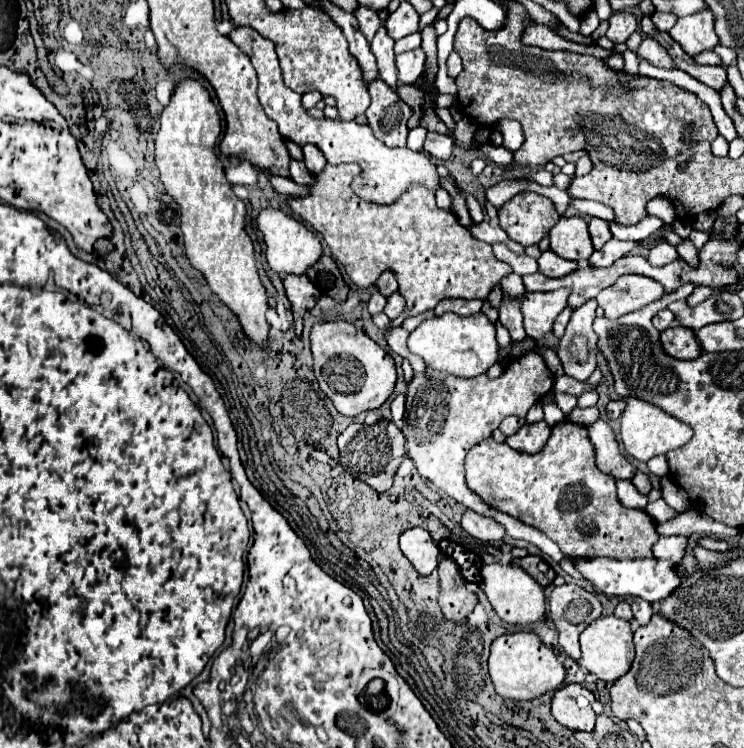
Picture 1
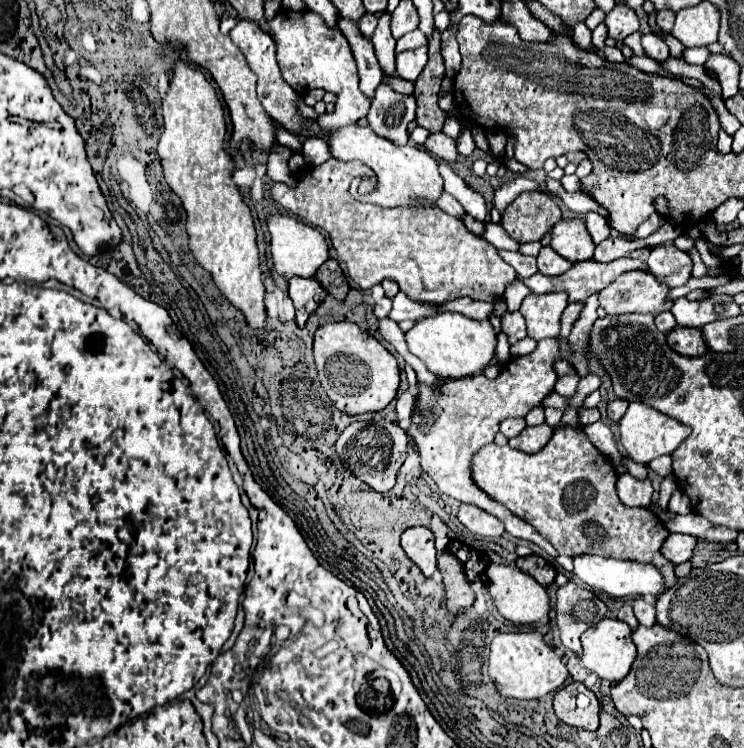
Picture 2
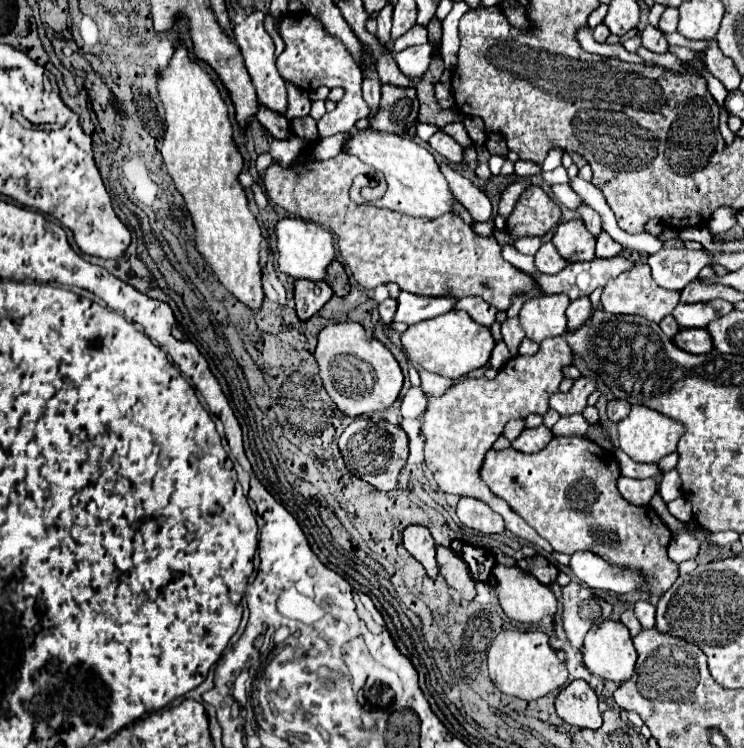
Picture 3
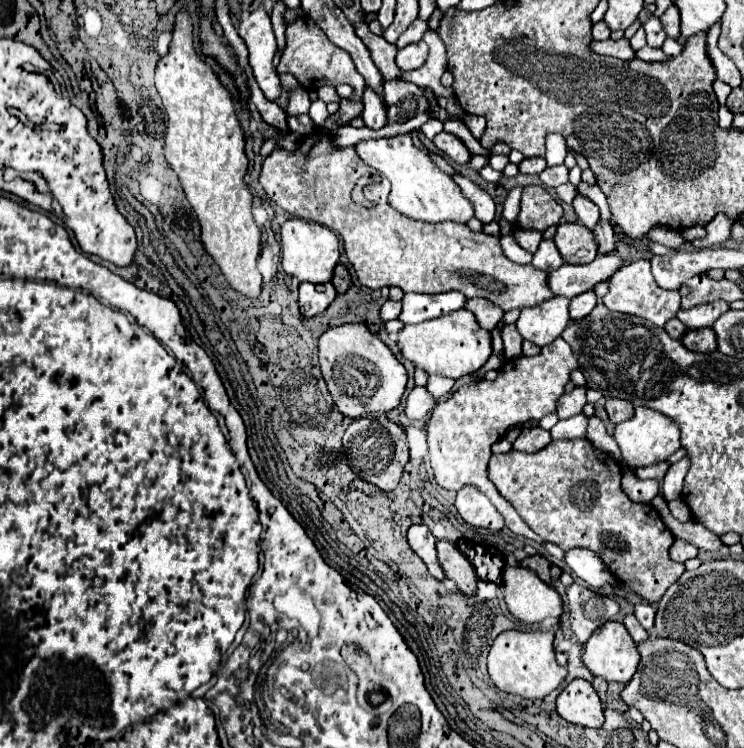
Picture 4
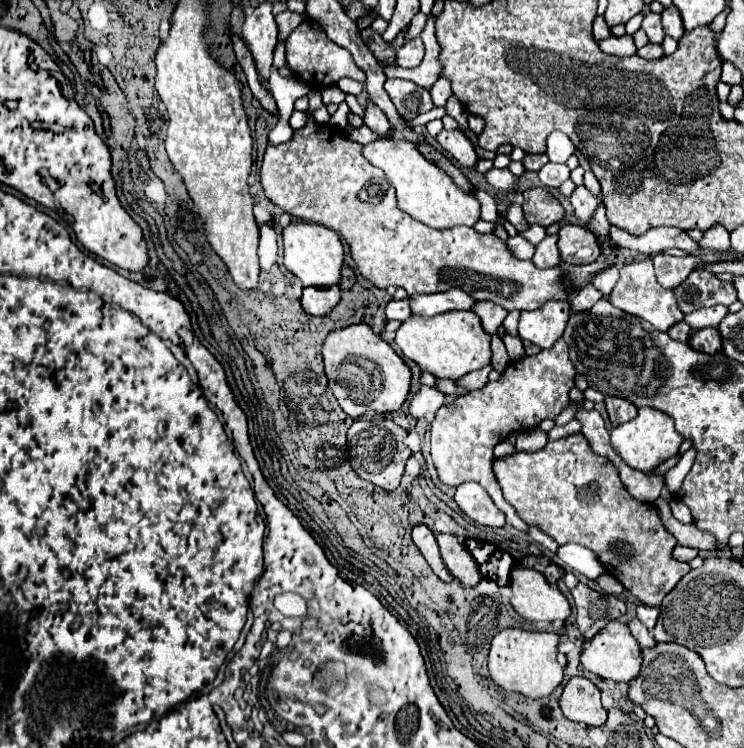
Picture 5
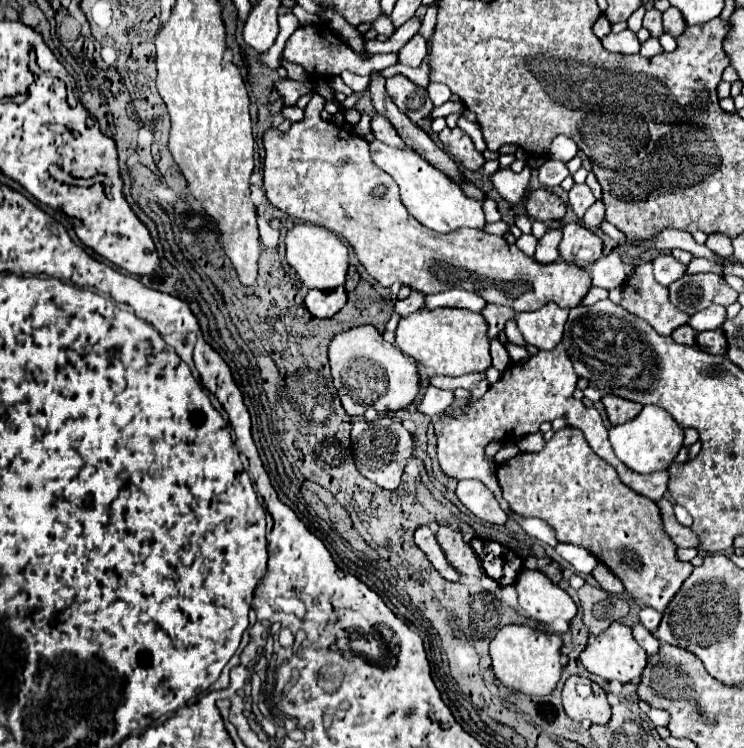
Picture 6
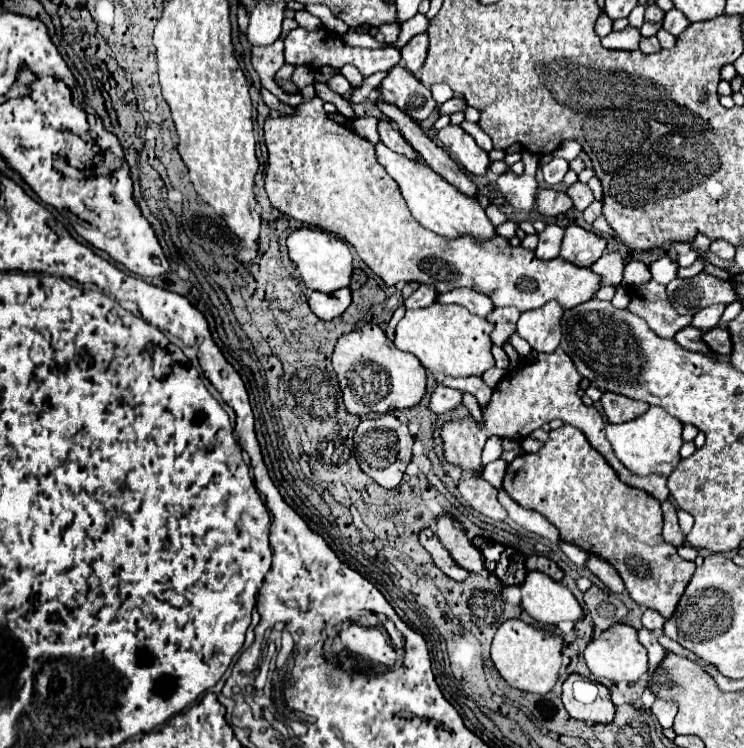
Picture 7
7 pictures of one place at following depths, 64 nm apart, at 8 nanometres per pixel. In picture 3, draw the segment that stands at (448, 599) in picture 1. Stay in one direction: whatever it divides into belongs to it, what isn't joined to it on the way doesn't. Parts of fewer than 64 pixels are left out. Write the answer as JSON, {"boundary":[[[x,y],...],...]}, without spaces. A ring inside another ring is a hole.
{"boundary":[[[438,548],[436,554],[438,566],[440,566],[440,574],[444,576],[446,584],[458,592],[460,600],[474,600],[476,590],[474,590],[474,580],[468,572],[468,566],[464,564],[464,560],[460,556],[456,556],[456,552],[452,548]]]}

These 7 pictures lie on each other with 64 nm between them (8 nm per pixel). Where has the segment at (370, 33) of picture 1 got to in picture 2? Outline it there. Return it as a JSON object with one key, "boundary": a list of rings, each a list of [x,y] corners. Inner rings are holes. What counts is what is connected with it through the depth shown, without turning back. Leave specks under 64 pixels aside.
{"boundary":[[[364,14],[362,18],[360,18],[360,22],[358,22],[358,26],[360,26],[360,32],[364,34],[364,36],[372,36],[374,34],[374,28],[376,28],[376,24],[378,24],[378,18],[374,16],[374,14]]]}

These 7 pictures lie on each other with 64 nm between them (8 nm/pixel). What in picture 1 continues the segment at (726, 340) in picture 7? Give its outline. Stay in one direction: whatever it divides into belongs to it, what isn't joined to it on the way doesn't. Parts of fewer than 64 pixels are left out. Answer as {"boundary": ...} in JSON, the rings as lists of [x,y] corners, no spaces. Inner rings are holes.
{"boundary":[[[682,326],[666,328],[660,334],[660,342],[662,342],[664,352],[668,352],[668,356],[678,358],[678,360],[694,360],[696,356],[702,354],[694,332]]]}

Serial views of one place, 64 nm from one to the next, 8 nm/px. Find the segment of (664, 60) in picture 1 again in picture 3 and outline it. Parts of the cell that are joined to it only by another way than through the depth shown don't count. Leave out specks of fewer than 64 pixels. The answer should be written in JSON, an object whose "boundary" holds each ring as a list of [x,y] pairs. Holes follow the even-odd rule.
{"boundary":[[[646,26],[642,30],[642,46],[648,48],[650,52],[656,52],[656,54],[668,52],[668,42],[666,42],[664,34],[652,26]]]}

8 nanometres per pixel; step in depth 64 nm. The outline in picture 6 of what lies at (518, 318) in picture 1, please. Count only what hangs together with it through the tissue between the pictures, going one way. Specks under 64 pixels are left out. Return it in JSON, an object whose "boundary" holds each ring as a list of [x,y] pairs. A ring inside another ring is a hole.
{"boundary":[[[508,342],[508,344],[506,344],[506,350],[508,350],[512,362],[524,362],[524,360],[528,358],[528,352],[526,352],[524,346],[516,346],[516,344]]]}

